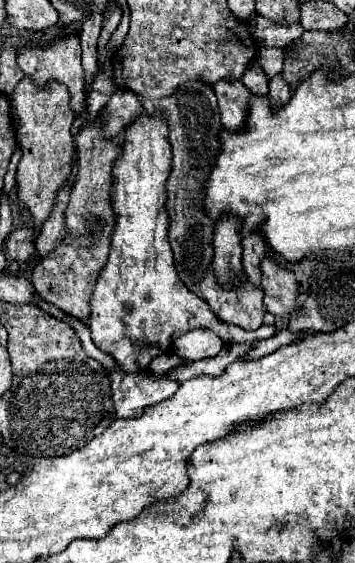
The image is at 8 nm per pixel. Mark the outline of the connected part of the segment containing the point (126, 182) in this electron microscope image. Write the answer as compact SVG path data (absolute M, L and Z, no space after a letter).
M143 115L135 123L127 127L125 143L123 143L123 155L115 161L113 175L113 211L115 211L115 231L111 235L111 253L105 269L101 271L97 279L97 287L91 297L91 315L89 315L89 329L93 343L113 355L117 363L121 365L123 373L111 373L111 391L113 391L113 405L117 417L139 417L147 405L161 403L169 397L173 397L179 389L179 383L173 379L161 379L149 373L147 365L153 357L163 355L169 351L171 341L175 335L187 333L191 329L211 329L215 335L219 335L225 343L253 343L259 339L269 339L277 333L275 325L261 325L255 331L243 331L237 325L229 325L219 321L205 299L189 291L177 277L175 263L173 263L173 251L167 241L167 225L169 217L165 211L165 181L171 171L171 145L167 141L167 125L163 117L151 117Z

